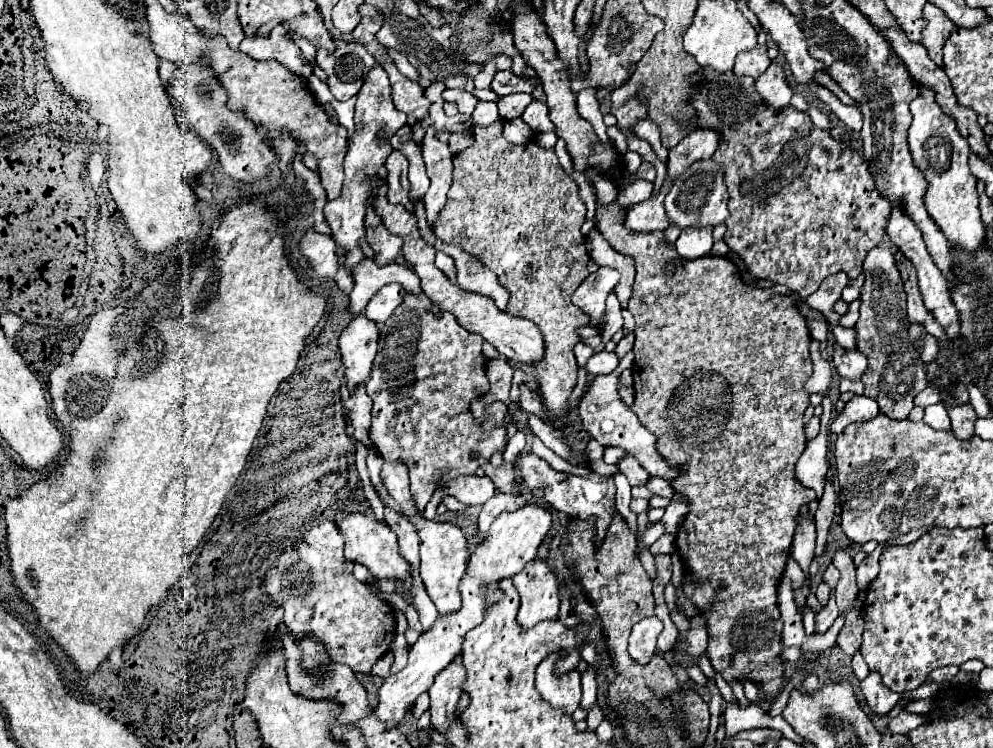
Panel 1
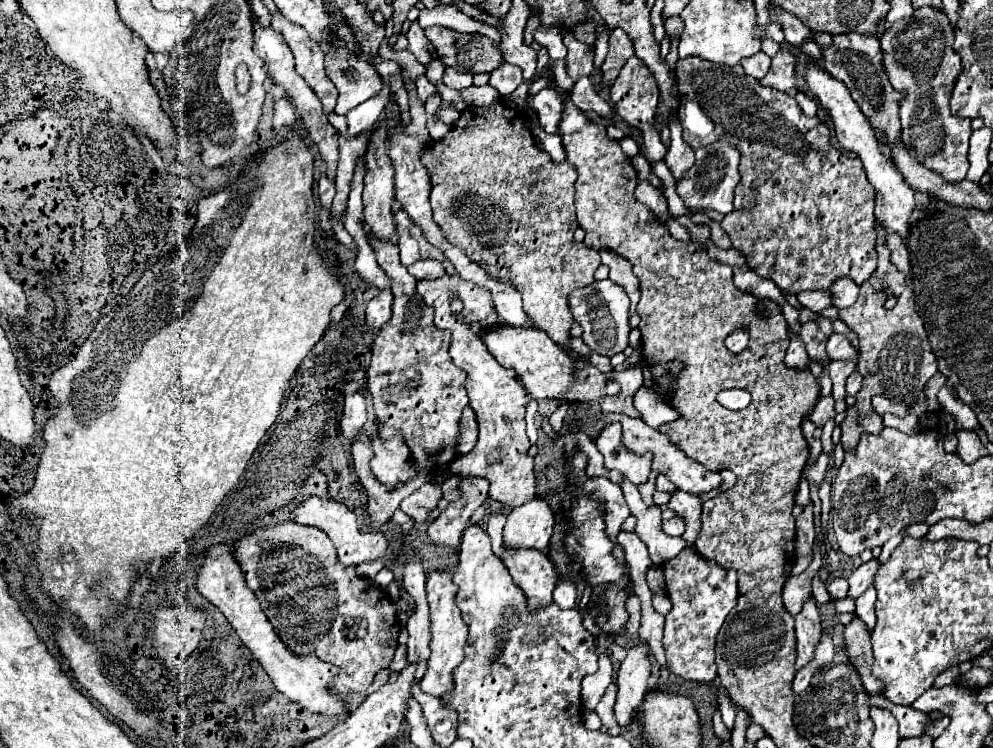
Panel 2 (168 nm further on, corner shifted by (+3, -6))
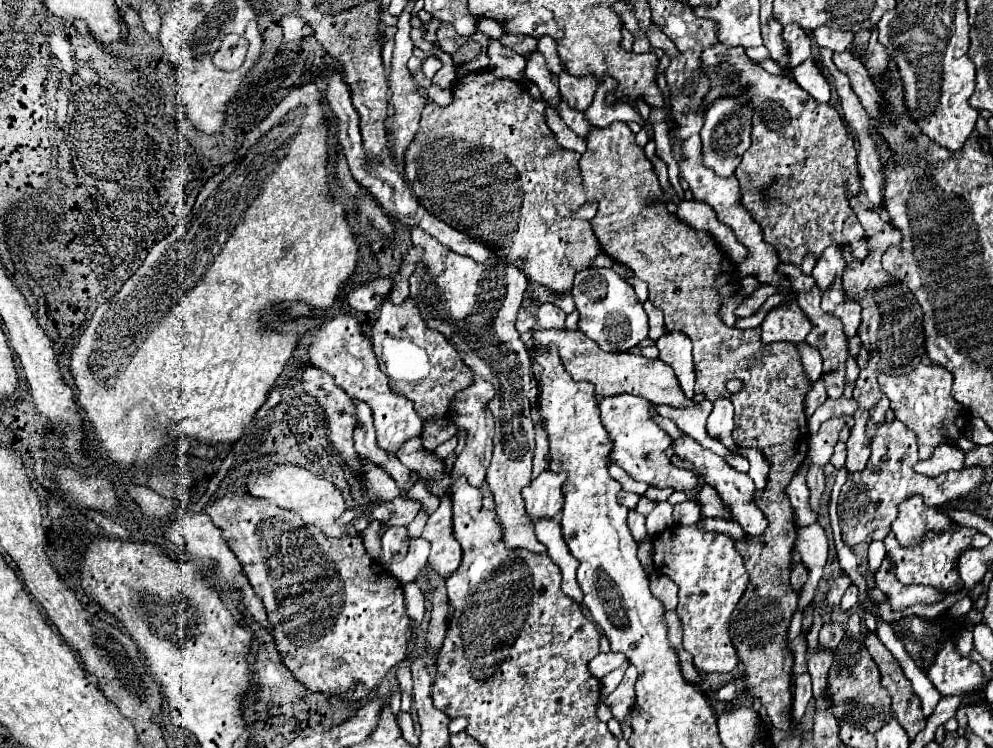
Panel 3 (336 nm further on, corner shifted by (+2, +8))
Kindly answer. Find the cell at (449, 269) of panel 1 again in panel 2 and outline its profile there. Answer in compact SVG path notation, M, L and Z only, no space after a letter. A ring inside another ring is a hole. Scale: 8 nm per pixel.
M422 259L422 261L416 261L416 271L412 273L412 267L410 267L410 275L416 277L416 273L418 273L418 265L420 265L420 263L424 265L424 267L422 267L424 271L420 271L422 279L438 279L438 277L444 275L444 273L442 273L442 263L434 261L434 259Z

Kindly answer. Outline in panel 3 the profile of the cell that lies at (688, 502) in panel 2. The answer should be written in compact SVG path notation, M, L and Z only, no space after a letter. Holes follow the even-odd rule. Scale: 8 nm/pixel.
M701 485L695 499L697 499L699 507L701 507L701 517L725 517L725 519L731 519L731 513L725 511L725 505L723 505L719 493L711 485Z

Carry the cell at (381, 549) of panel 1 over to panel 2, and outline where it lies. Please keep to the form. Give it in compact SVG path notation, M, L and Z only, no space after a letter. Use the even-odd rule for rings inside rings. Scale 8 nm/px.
M312 495L294 509L292 519L300 525L312 525L312 527L322 529L328 535L328 539L334 543L342 565L360 565L364 561L376 561L386 555L386 549L388 549L386 537L382 533L362 533L360 529L356 529L356 515L338 501L320 499L320 497Z

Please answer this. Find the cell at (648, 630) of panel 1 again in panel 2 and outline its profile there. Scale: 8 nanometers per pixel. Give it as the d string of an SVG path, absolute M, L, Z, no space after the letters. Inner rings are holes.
M646 643L628 649L628 657L622 661L618 669L618 677L616 677L618 699L614 705L614 715L620 727L630 725L636 709L642 703L642 697L648 691L650 661L646 657L646 651L648 651Z

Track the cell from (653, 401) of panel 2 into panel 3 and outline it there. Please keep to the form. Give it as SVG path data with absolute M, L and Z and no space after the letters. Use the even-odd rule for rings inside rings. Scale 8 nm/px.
M701 401L701 403L695 403L693 407L675 409L675 407L669 407L669 405L657 405L655 409L657 409L659 415L673 419L683 433L691 435L691 437L693 437L695 441L699 441L705 449L711 449L713 453L717 453L717 455L723 457L723 453L729 451L729 449L727 449L723 443L711 439L711 437L707 435L707 431L705 431L705 421L707 421L707 417L709 417L709 413L711 413L711 407L713 407L711 401Z

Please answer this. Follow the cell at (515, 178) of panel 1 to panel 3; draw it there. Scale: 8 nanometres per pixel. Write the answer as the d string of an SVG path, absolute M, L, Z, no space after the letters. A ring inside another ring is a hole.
M475 71L475 73L465 75L465 77L459 77L455 81L455 85L453 85L453 103L451 105L447 105L447 107L439 107L435 103L425 105L425 109L421 113L419 131L417 131L415 139L411 141L407 155L409 155L407 179L409 179L409 185L411 185L413 193L415 193L415 197L419 199L419 203L431 215L441 219L443 223L451 225L457 231L463 231L467 237L475 237L475 241L485 243L501 261L511 263L517 269L521 269L529 283L541 285L541 287L549 289L555 295L567 295L567 293L571 293L575 273L591 267L593 265L591 261L601 253L599 241L597 241L591 225L587 221L577 221L573 217L573 213L577 213L581 209L581 205L585 203L585 193L583 193L583 185L581 185L581 173L579 173L579 165L577 165L581 155L575 153L575 151L567 151L567 149L557 145L555 135L551 133L551 129L545 123L545 105L543 105L543 101L531 99L517 81L497 79L489 71Z

